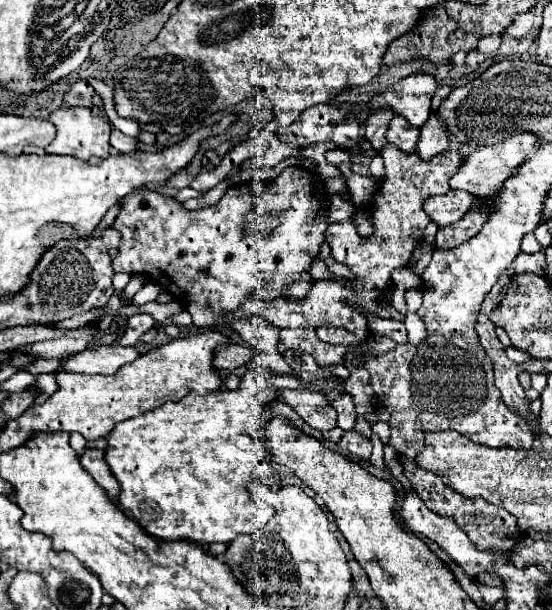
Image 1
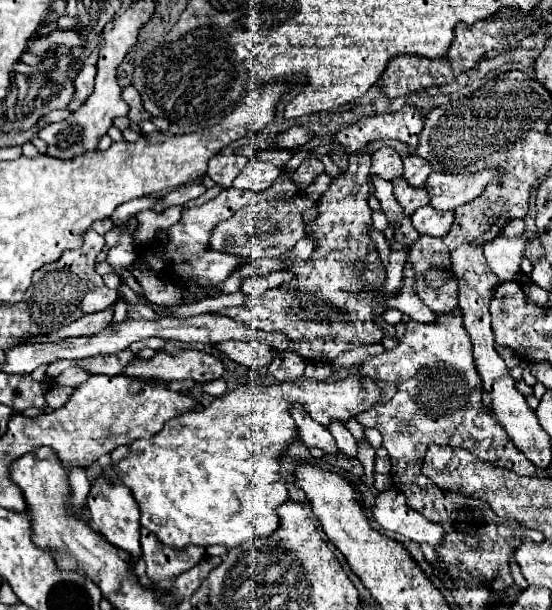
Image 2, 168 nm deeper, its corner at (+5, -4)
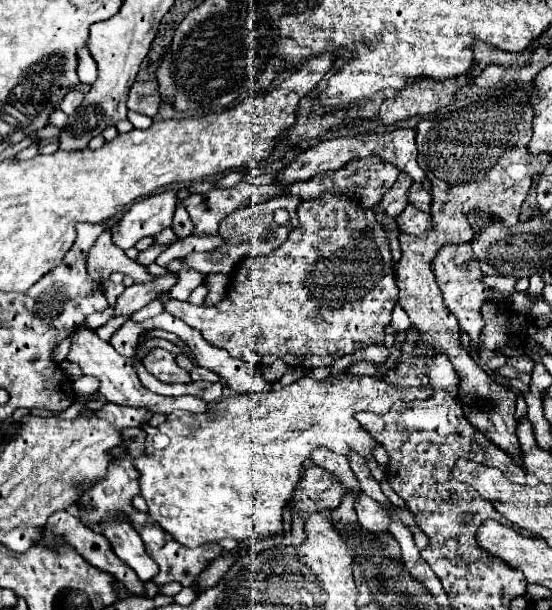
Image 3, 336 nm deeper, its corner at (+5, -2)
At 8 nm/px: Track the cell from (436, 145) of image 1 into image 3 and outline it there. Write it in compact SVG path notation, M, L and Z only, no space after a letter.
M400 172L398 174L398 180L394 182L394 186L382 198L382 208L390 216L398 216L406 208L410 186L412 186L412 180L406 176L406 172Z

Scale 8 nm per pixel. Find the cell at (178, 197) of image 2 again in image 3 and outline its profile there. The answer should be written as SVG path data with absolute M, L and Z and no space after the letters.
M166 190L134 202L116 224L116 230L112 234L114 244L120 246L122 250L128 250L140 238L156 236L160 230L172 224L174 206L176 206L174 190Z

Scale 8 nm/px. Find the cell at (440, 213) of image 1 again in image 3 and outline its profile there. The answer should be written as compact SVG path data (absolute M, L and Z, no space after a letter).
M406 206L406 210L398 216L398 226L402 226L402 228L398 228L400 232L404 232L404 234L414 234L414 236L422 236L426 230L430 230L432 228L432 216L430 214L426 214L426 212L422 212L422 210L418 210L418 208L414 208L414 206Z

